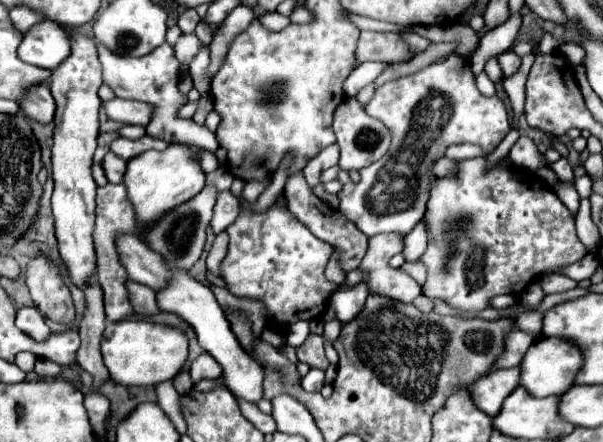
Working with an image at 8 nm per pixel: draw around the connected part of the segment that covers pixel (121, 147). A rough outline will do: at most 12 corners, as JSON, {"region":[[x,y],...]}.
{"region":[[146,134],[116,138],[110,150],[130,160],[146,150],[166,150],[170,142]]}

